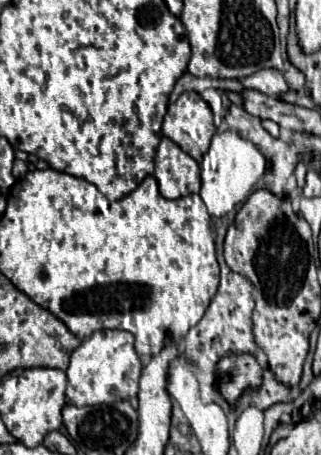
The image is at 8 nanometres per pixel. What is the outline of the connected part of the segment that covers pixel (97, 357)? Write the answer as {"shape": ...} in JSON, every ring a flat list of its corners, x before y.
{"shape":[[102,329,92,333,90,339,82,341,70,355,66,369,68,387,66,397,72,405,102,405,130,399,138,393,138,379,142,373,140,357,134,349,134,335,120,329]]}

